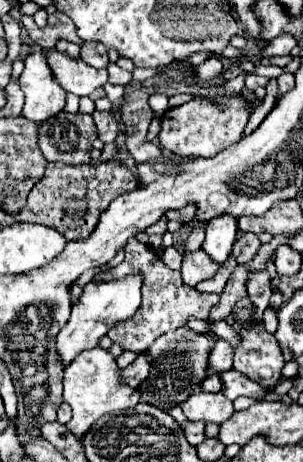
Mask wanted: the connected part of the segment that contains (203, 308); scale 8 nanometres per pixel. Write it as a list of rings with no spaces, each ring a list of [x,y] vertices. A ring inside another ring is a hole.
[[[133,238],[133,242],[125,244],[125,260],[111,268],[109,272],[101,272],[95,276],[95,280],[107,280],[107,278],[125,278],[129,274],[137,274],[141,272],[143,276],[143,286],[141,286],[141,294],[143,294],[143,302],[137,310],[137,314],[133,314],[125,324],[117,324],[109,330],[109,338],[119,344],[123,350],[131,350],[135,354],[145,352],[161,334],[169,332],[169,330],[177,330],[177,328],[185,328],[189,318],[199,318],[205,320],[209,316],[211,306],[215,306],[219,302],[219,294],[199,292],[197,288],[187,286],[181,280],[181,272],[179,270],[171,270],[161,256],[149,246],[139,242],[137,238]]]

